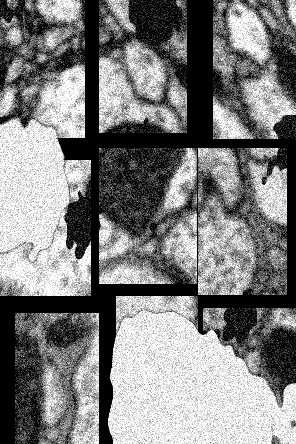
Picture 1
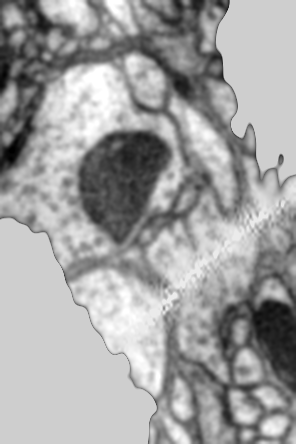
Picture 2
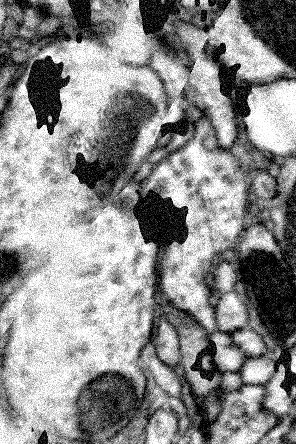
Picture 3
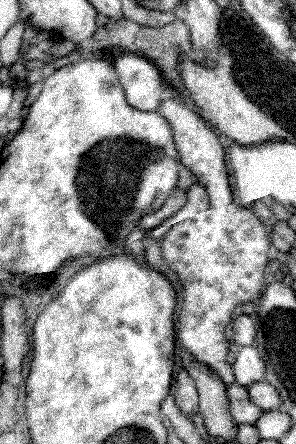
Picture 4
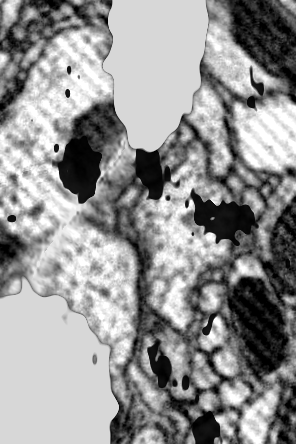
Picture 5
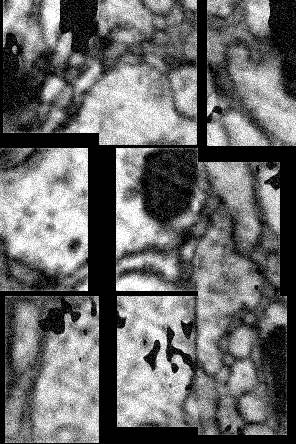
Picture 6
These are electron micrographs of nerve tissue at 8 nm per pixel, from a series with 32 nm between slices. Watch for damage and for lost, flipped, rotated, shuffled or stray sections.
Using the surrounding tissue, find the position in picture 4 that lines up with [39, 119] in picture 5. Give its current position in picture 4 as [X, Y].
[43, 158]

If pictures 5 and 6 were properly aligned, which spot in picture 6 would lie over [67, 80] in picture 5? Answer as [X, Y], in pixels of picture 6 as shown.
[118, 118]

